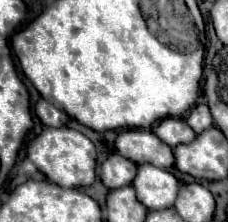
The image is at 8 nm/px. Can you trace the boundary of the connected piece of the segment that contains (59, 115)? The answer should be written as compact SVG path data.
M40 99L40 101L36 103L36 115L38 115L40 121L42 121L44 125L48 125L48 127L62 127L62 125L66 125L66 123L70 121L70 117L68 117L62 109L58 109L56 105L52 105L52 103L46 101L46 99Z

